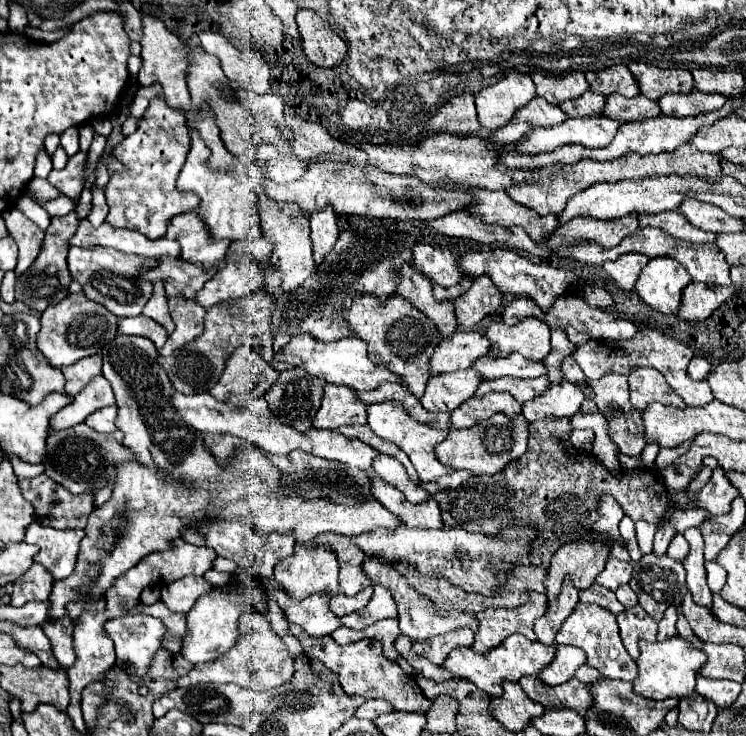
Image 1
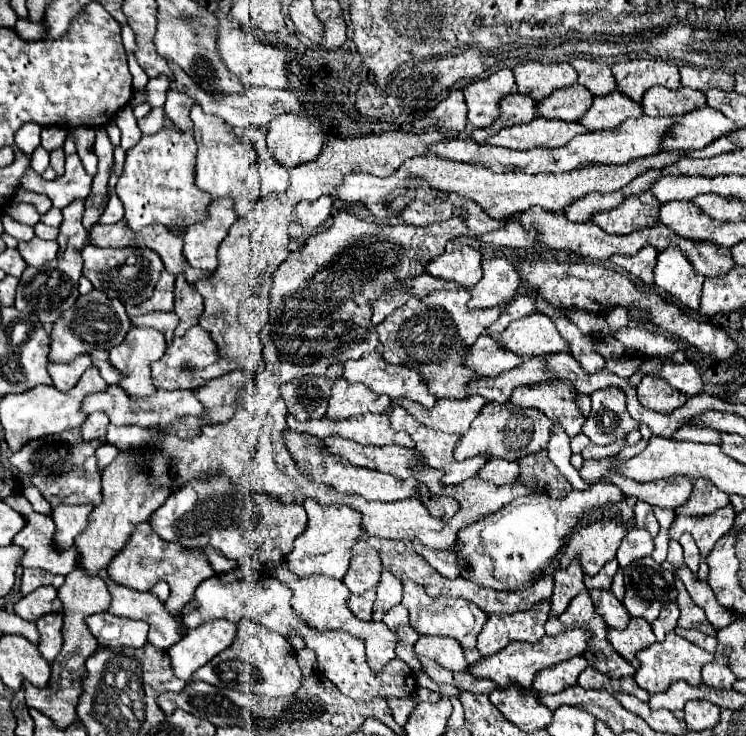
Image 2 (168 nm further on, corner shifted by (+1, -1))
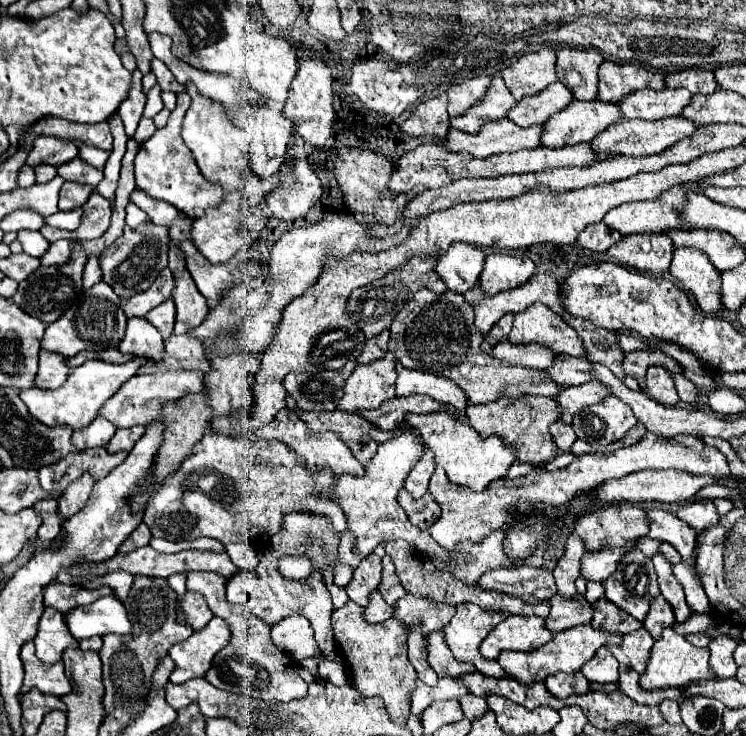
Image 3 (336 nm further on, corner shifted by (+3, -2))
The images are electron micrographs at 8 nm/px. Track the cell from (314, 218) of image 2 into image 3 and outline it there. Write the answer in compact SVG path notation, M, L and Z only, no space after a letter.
M292 136L288 142L288 154L294 160L292 176L288 180L280 180L278 188L268 192L266 204L268 210L282 218L282 220L296 220L306 216L306 212L318 204L322 196L320 178L308 164L308 152L306 144L300 140L300 136Z

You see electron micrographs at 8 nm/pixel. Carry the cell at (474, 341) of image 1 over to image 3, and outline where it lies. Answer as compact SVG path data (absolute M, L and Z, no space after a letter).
M502 340L494 346L492 356L498 360L506 360L512 364L524 364L530 368L550 368L552 360L556 358L554 352L548 352L548 348L544 348L542 344L510 344L508 340Z

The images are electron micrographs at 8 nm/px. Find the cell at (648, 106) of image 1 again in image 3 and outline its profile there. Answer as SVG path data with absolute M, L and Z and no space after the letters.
M574 100L568 108L552 114L542 126L540 146L562 148L580 142L590 142L604 128L620 122L622 114L616 104L606 104L598 100L580 102Z

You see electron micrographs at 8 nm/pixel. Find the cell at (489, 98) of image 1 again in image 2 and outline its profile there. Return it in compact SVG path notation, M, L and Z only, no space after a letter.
M502 69L488 79L464 87L470 129L490 127L490 123L498 119L502 97L510 93L514 93L514 73L510 69Z

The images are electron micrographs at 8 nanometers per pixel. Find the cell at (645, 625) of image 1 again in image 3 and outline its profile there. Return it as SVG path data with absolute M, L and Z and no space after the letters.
M640 628L636 632L632 632L632 634L626 634L624 642L620 646L608 644L608 648L610 648L610 652L616 656L616 660L620 664L630 666L638 674L642 674L644 668L648 666L648 656L650 656L652 644L654 644L654 638L644 628Z

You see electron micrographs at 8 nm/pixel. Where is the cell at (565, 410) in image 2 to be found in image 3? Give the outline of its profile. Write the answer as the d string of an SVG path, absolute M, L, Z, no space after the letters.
M590 380L582 386L572 386L572 388L564 388L564 392L556 398L560 410L562 410L562 420L566 424L572 422L572 416L578 414L582 408L592 406L596 402L600 402L604 396L610 396L612 392L608 392L608 388L604 388L604 384L600 384L598 380Z

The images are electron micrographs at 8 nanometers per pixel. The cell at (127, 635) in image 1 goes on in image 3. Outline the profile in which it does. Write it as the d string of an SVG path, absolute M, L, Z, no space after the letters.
M104 596L88 606L76 606L68 610L66 622L76 640L132 632L126 608L114 596Z

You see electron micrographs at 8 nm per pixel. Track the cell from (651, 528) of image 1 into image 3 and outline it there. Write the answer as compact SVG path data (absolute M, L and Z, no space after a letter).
M650 510L650 538L656 540L664 540L668 544L672 544L682 560L690 560L694 550L696 550L696 532L692 528L688 528L688 524L684 524L680 518L676 518L670 512L664 510Z

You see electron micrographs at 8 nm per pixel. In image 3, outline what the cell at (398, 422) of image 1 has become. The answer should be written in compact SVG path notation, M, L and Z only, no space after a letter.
M432 412L424 416L408 414L406 424L418 430L426 446L436 454L436 466L444 468L452 484L468 486L472 490L484 490L492 480L500 480L508 474L508 468L518 462L516 450L496 436L480 438L480 434L464 420L448 416L448 412Z

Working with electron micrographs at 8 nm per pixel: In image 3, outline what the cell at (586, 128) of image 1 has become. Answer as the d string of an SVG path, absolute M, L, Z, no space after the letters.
M504 118L504 120L494 120L492 124L484 124L484 128L480 128L480 132L474 136L460 132L456 128L450 128L446 136L446 146L450 152L470 152L474 158L488 158L488 156L502 154L502 152L518 152L524 148L540 146L540 132L542 132L542 126L520 128L512 120Z

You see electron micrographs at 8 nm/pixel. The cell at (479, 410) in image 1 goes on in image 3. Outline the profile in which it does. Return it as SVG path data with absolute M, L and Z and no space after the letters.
M396 396L392 400L386 400L380 408L376 410L360 410L358 414L364 416L370 424L378 426L380 430L394 430L400 424L404 424L404 416L410 412L416 414L430 414L430 412L438 412L438 410L446 410L450 412L448 406L442 406L440 402L428 398L428 396Z

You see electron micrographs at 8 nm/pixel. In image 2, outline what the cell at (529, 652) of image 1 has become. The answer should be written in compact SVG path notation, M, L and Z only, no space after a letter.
M566 631L560 633L556 637L548 637L544 635L538 643L522 643L522 641L514 641L510 645L506 645L502 651L498 651L494 657L482 657L478 663L468 667L468 673L478 677L478 679L490 679L494 681L498 687L508 687L512 683L522 685L524 689L532 689L532 681L534 677L548 667L554 667L562 661L568 661L576 655L584 655L586 651L586 641L590 639L590 635L586 631Z

